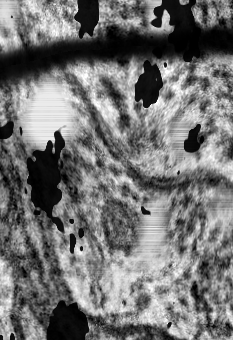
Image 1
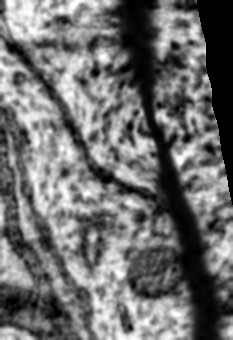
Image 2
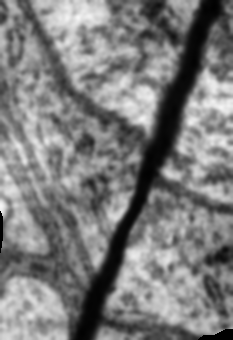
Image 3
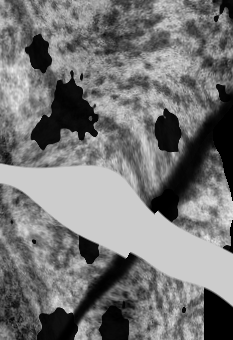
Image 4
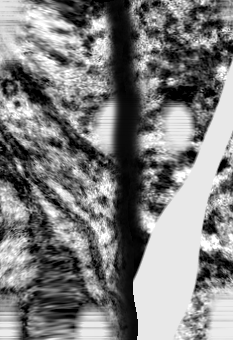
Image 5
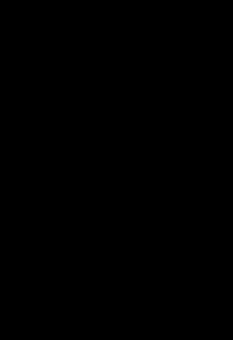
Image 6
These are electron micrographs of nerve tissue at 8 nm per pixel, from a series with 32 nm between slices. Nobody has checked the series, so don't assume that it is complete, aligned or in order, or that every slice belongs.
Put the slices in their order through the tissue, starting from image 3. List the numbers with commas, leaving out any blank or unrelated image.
3, 1, 4, 2, 5

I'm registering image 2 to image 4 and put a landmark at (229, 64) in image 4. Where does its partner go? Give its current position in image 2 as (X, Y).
(176, 105)

